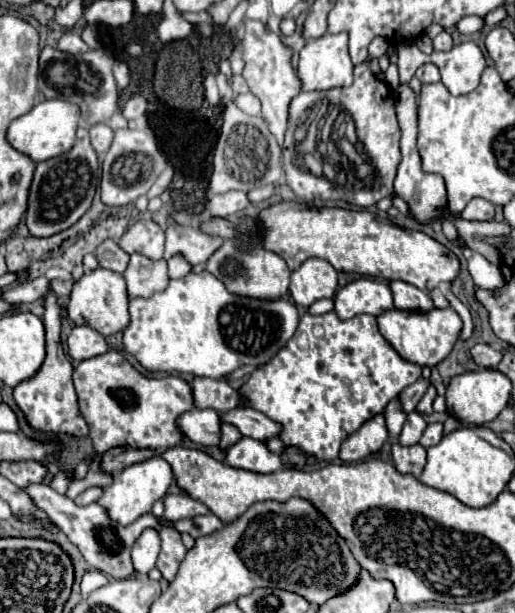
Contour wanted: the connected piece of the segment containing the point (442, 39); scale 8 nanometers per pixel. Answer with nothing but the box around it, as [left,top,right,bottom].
[433,31,453,51]

